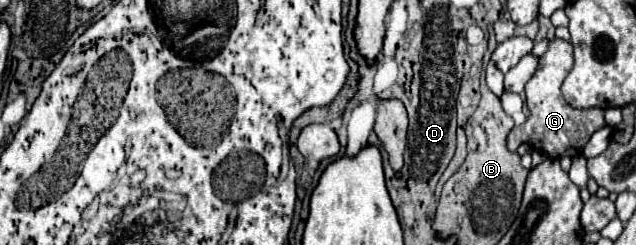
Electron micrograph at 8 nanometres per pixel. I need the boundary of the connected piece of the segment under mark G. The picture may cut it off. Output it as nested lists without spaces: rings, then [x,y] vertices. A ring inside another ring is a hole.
[[[554,39],[548,47],[548,51],[540,57],[538,69],[532,75],[532,79],[526,83],[526,105],[530,109],[530,117],[526,119],[524,125],[514,127],[508,135],[508,151],[516,151],[520,143],[528,141],[532,147],[544,151],[544,155],[558,159],[562,155],[576,157],[582,153],[584,145],[592,137],[594,131],[602,129],[604,123],[604,109],[574,109],[570,107],[562,93],[560,85],[566,73],[572,69],[574,57],[572,57],[572,43]]]

